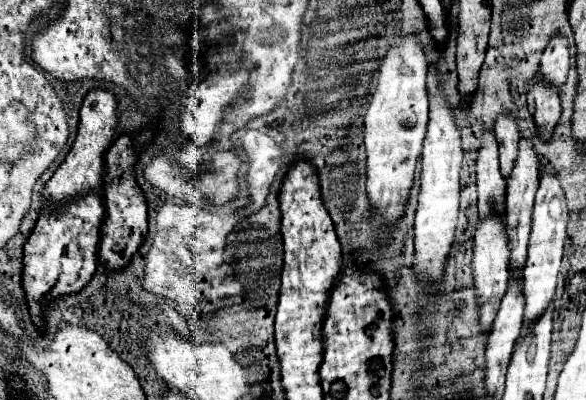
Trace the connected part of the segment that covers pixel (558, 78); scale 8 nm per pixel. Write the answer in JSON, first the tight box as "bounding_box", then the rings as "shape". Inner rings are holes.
{"bounding_box":[539,33,569,85],"shape":[[[555,33],[543,51],[539,77],[545,77],[551,85],[563,85],[569,71],[569,43],[563,33]]]}

